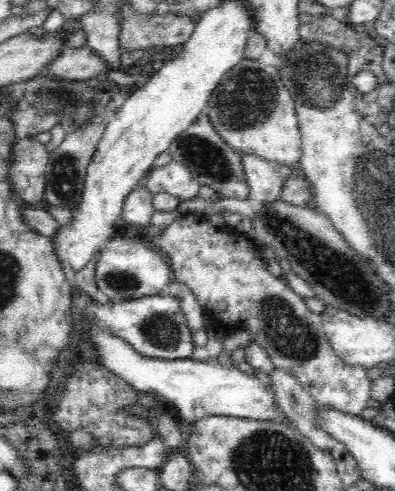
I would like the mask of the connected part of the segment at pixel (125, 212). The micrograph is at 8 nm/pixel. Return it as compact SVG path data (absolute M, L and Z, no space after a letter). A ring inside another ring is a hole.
M137 186L126 198L121 214L124 222L145 227L150 225L152 215L155 212L153 195L146 189L146 186Z

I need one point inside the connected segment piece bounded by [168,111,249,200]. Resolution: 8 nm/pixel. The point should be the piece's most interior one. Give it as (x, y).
(211, 161)

